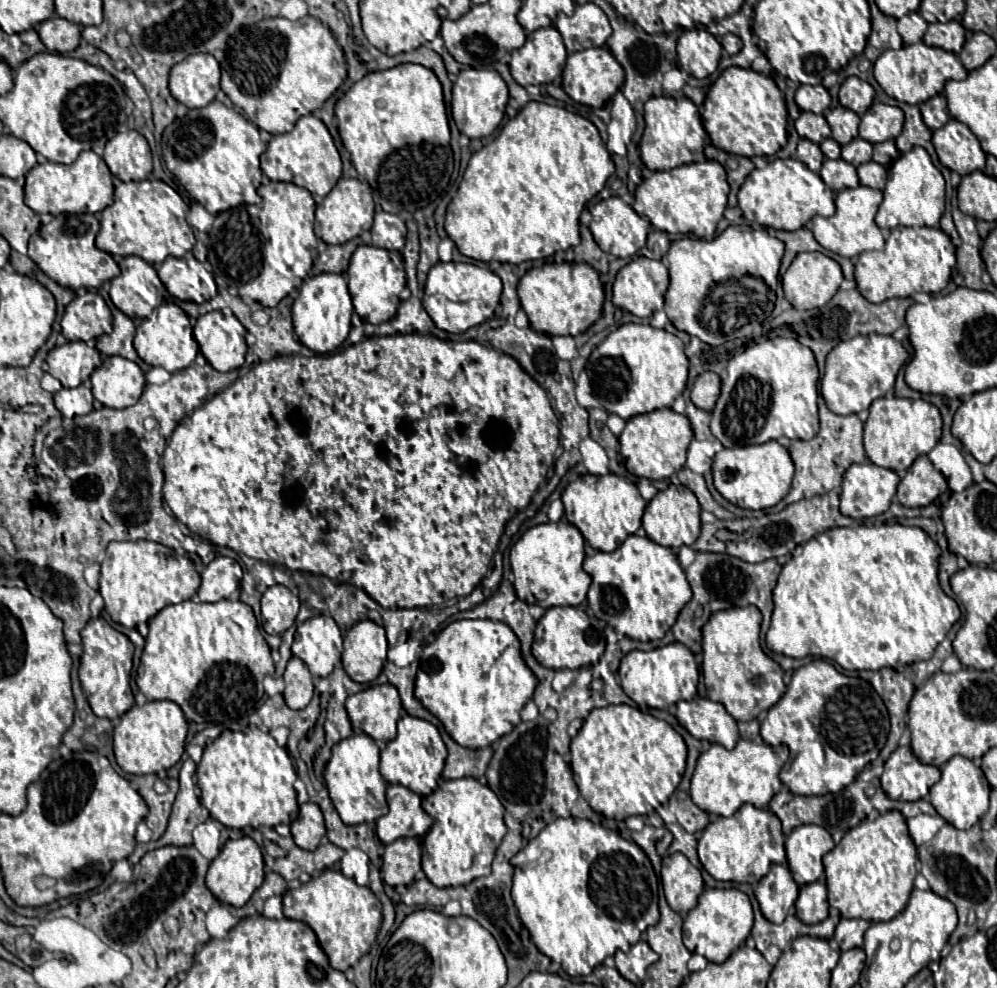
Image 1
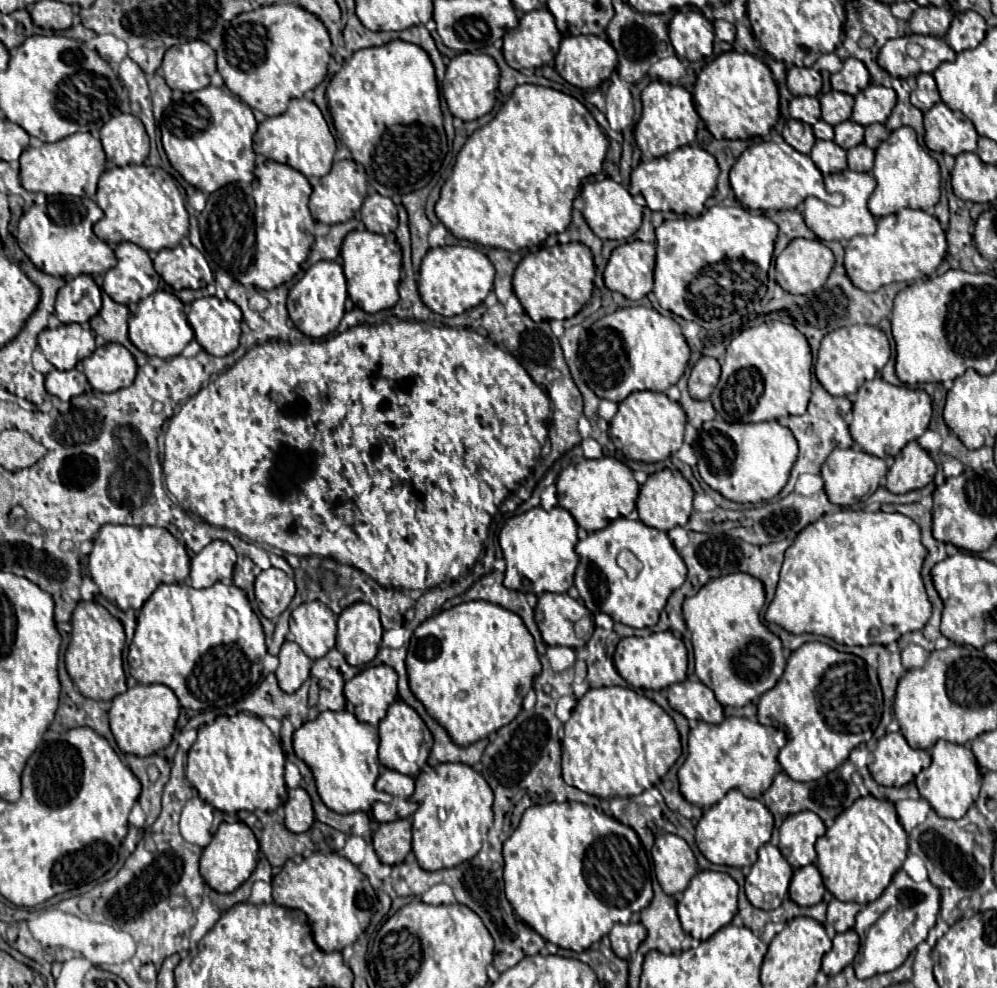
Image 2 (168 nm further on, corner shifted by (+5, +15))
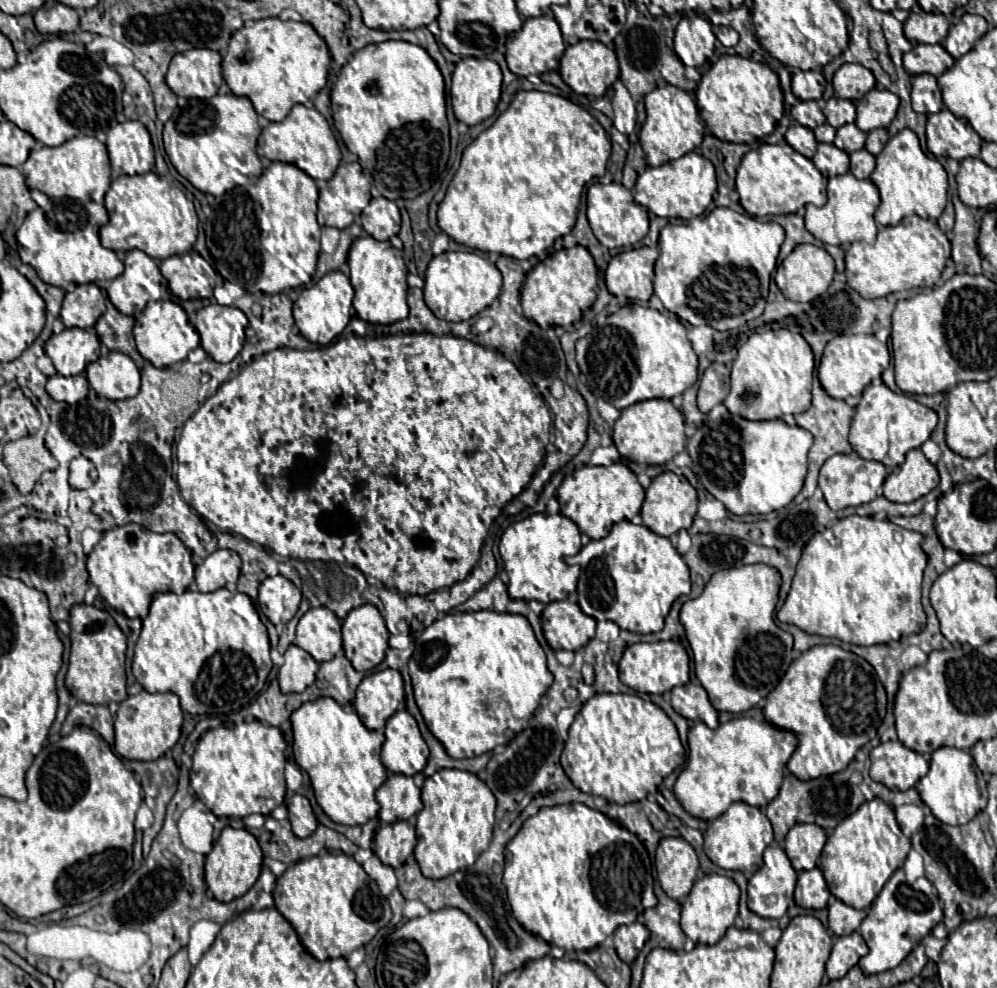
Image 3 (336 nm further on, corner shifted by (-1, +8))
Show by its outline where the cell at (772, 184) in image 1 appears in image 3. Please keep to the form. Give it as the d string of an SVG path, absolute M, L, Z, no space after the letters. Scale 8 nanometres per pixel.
M763 143L759 149L749 151L737 169L737 193L741 205L749 215L785 215L797 213L805 205L813 203L817 207L827 203L827 181L817 171L817 167L801 153L787 155L781 145Z

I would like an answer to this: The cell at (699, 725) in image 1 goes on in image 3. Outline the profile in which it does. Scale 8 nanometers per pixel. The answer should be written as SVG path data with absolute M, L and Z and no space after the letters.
M687 683L687 685L673 687L671 689L671 705L681 717L685 717L693 723L701 721L711 729L719 727L719 713L711 705L707 691L701 685Z

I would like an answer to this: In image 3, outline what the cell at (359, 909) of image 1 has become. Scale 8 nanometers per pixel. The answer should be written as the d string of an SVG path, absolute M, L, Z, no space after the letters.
M326 851L289 867L277 879L273 899L279 913L299 933L307 951L319 961L347 957L357 947L367 945L391 919L389 903L381 897L377 883L369 879L351 855L339 851Z

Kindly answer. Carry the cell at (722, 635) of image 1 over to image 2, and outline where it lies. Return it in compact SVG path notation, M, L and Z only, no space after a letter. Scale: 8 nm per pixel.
M735 572L725 574L719 578L709 580L695 596L685 598L683 602L683 616L687 622L687 628L691 632L691 644L695 652L695 674L699 680L709 686L723 706L745 706L747 702L753 702L761 694L765 694L777 680L781 678L785 670L785 656L783 656L783 644L779 636L775 636L763 622L761 622L761 608L765 604L765 588L761 580L749 576L747 572Z

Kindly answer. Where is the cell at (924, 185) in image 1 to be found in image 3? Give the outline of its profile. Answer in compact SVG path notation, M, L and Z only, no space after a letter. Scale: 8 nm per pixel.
M911 129L899 131L885 143L883 151L877 155L877 167L871 173L871 181L881 193L881 205L875 211L875 221L881 225L897 225L905 215L913 213L935 221L947 205L947 173L937 159L923 153Z

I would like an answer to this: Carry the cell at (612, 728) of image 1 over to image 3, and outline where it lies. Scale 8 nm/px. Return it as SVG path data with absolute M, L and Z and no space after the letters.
M601 693L595 699L589 699L577 713L573 725L569 727L569 739L561 755L561 767L571 779L571 783L583 793L605 797L613 803L633 803L645 799L655 791L663 779L677 767L685 763L685 749L681 745L677 727L667 717L667 713L651 701L641 699L639 695L613 695Z

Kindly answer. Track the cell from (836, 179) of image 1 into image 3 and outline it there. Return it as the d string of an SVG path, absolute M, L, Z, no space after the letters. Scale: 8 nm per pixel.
M821 143L811 161L821 171L821 175L827 179L835 177L835 175L843 175L849 171L849 155L841 149L837 149L835 145L829 145L829 143Z

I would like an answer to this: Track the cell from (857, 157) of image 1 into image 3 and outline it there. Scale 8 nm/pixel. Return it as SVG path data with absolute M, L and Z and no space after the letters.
M847 123L837 129L835 147L843 149L845 153L855 153L865 147L865 139L867 139L867 133L859 131L859 127L855 127L855 123Z

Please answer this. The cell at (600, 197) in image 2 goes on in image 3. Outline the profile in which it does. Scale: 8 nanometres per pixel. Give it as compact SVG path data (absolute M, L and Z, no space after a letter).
M595 183L587 189L587 219L589 219L589 225L591 225L597 241L607 249L635 245L649 231L647 209L637 205L633 201L631 191L619 183L609 183L609 185Z

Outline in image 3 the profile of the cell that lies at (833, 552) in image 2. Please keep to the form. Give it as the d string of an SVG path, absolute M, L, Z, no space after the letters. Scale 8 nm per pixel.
M859 515L839 519L835 527L815 533L805 545L791 591L779 609L777 619L781 623L797 625L805 633L835 637L845 643L865 647L899 641L903 635L923 631L927 617L921 605L921 579L927 565L927 555L923 555L921 543L923 535L895 527L891 521L875 521Z

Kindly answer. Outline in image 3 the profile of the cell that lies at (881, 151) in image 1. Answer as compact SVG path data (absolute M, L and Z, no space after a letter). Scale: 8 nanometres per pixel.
M875 129L875 131L869 131L867 133L867 143L865 143L865 149L873 155L879 155L879 151L883 149L883 145L887 143L889 135L887 135L887 129Z

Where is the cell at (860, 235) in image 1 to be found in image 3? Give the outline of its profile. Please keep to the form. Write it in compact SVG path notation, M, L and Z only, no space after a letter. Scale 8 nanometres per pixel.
M845 173L829 179L827 185L829 201L823 207L807 205L805 207L805 227L815 239L829 245L851 245L855 241L875 241L877 225L873 221L873 213L879 205L879 191L869 179L855 179L855 175Z

